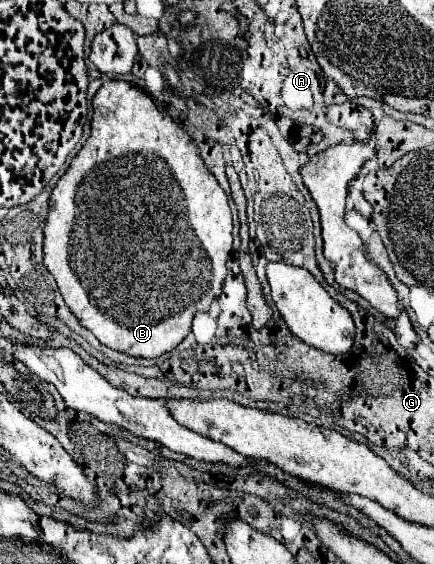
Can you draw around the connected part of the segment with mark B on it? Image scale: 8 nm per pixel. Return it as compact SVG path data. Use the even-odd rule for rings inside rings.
M108 80L106 84L102 84L102 88L96 92L94 100L92 100L92 132L90 132L90 138L86 140L86 144L80 148L80 152L76 154L76 158L72 160L72 164L68 166L66 174L56 182L52 194L50 194L50 208L48 208L48 216L46 216L46 226L44 226L44 264L48 268L48 272L56 278L56 284L58 284L58 290L60 294L64 296L64 302L66 306L70 308L70 312L78 318L78 322L90 330L104 346L112 348L112 350L118 350L118 352L126 352L130 356L140 356L140 358L158 358L170 350L174 350L190 332L190 326L192 326L192 320L194 320L194 314L196 312L208 312L210 304L214 298L220 296L220 288L222 288L222 282L226 278L226 260L230 258L230 250L232 250L232 214L230 214L230 208L228 208L228 198L224 194L224 190L220 188L220 184L216 182L214 174L206 168L200 152L198 152L198 146L196 142L188 136L188 132L178 126L172 118L168 118L166 114L160 114L158 112L158 106L156 102L152 100L152 96L148 92L144 92L142 88L138 88L136 84L130 84L126 80ZM142 180L146 182L144 190L140 190L140 184ZM78 188L96 188L96 204L90 206L90 196L88 198L80 198L78 196ZM190 230L194 234L194 240L198 240L198 248L190 248ZM92 236L102 236L106 238L108 246L110 248L116 248L114 242L126 242L126 246L122 248L120 254L116 256L106 256L106 258L98 258L96 254L96 242L92 240Z

